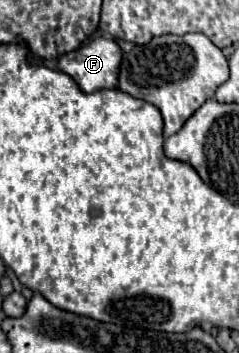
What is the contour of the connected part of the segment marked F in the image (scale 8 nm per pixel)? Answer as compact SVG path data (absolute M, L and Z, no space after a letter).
M97 37L59 59L59 69L71 75L81 91L115 89L121 67L121 47L113 37Z

